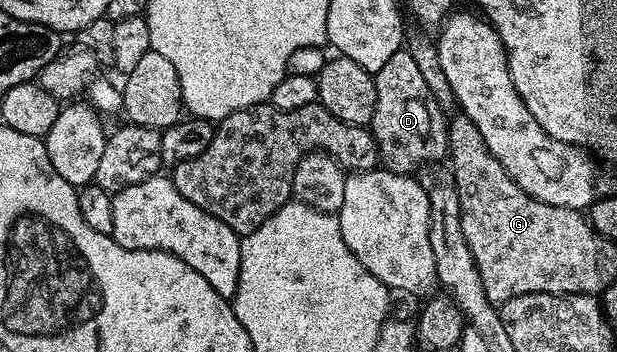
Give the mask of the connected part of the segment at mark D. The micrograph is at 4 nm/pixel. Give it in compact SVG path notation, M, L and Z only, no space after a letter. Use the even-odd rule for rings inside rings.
M402 48L379 68L375 75L375 116L371 123L373 139L377 141L379 162L384 169L396 174L412 175L422 168L440 163L449 153L449 122L447 116L436 104L436 100L430 97L427 83L415 64L414 57L408 49Z

